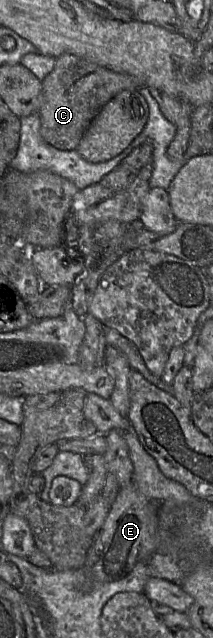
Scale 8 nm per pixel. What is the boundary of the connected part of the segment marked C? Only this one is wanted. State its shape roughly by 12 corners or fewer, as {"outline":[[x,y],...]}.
{"outline":[[64,53],[42,80],[42,138],[76,150],[137,77]]}

